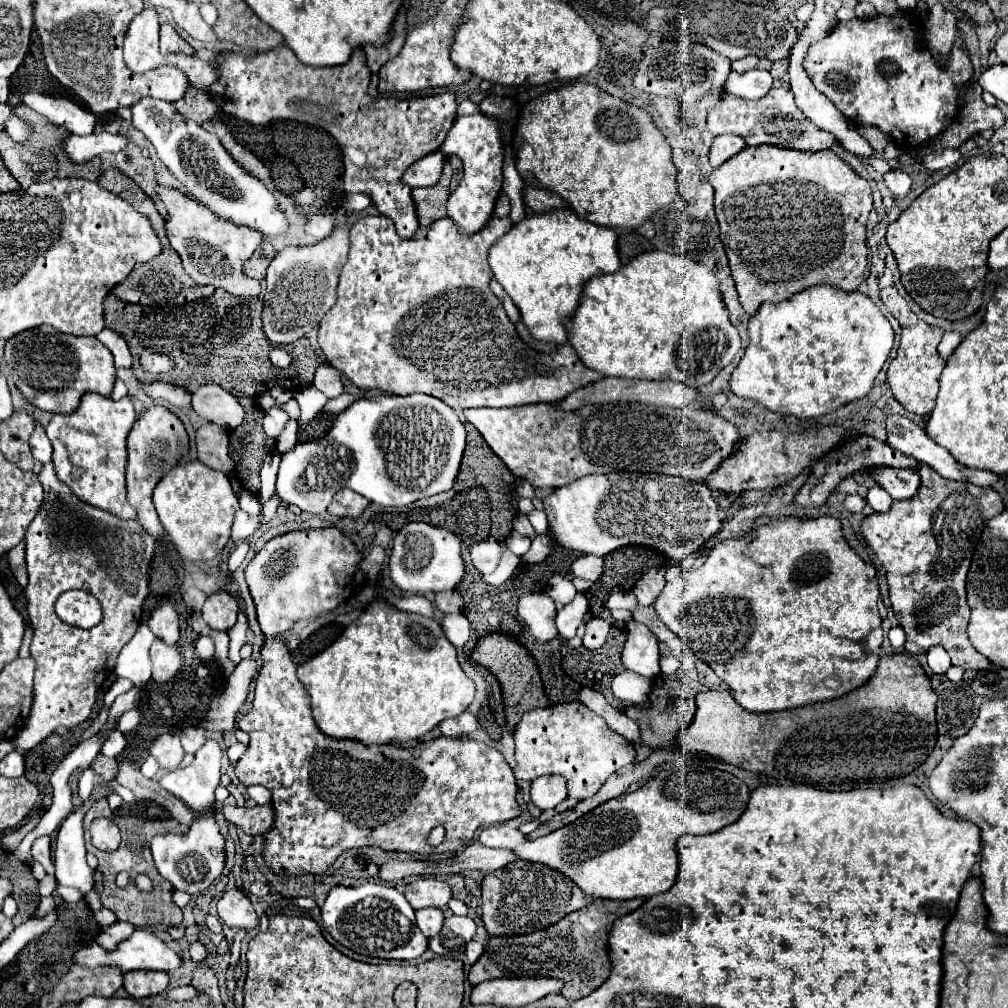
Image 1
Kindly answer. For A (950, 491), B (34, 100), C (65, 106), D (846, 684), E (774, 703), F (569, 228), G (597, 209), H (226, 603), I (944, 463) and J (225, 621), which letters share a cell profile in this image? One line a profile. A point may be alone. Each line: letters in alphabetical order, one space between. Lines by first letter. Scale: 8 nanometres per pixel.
A
B C
D E
F
G
H J
I

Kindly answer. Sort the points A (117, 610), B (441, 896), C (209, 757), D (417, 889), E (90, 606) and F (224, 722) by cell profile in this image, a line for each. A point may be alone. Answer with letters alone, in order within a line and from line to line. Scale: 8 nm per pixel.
A
B D
C
E
F

